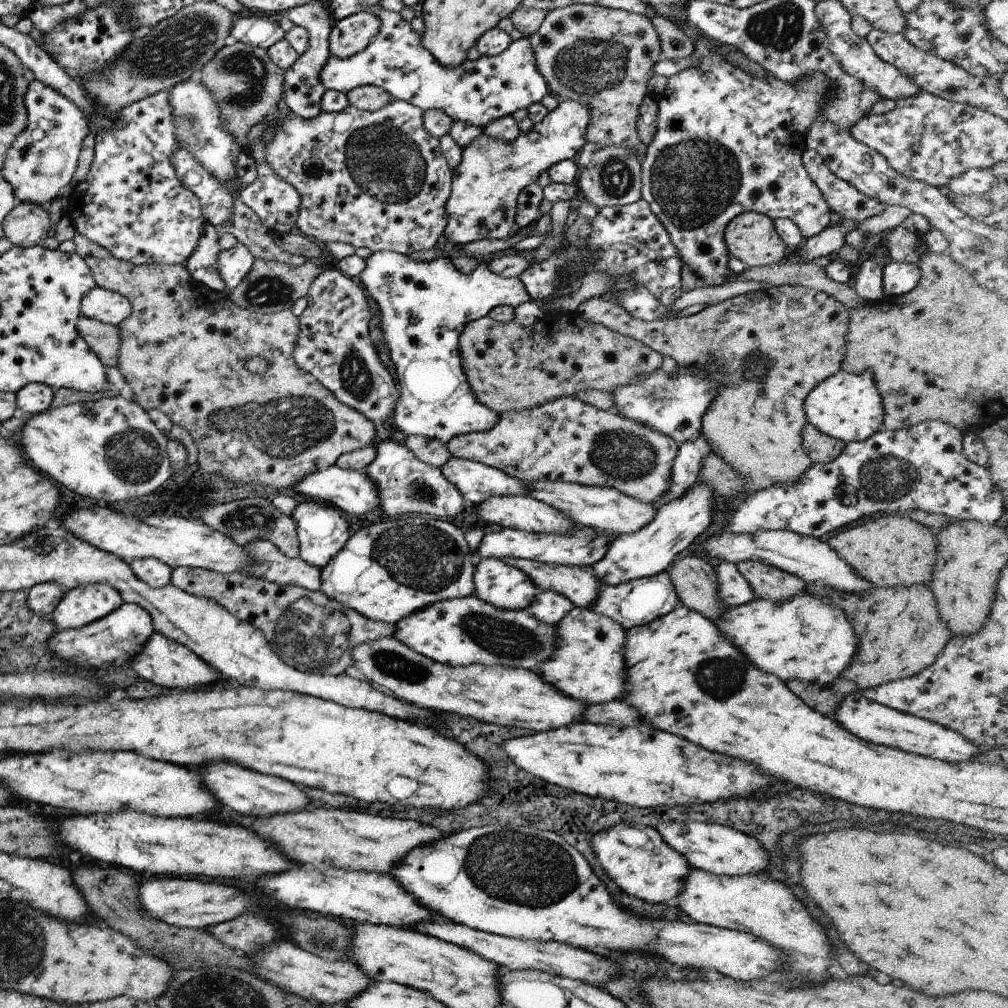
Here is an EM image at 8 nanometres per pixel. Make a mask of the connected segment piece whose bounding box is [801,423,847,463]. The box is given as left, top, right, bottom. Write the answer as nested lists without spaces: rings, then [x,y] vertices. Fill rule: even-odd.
[[[806,423],[801,432],[802,446],[814,463],[834,460],[847,445],[841,440],[821,433],[815,426]]]

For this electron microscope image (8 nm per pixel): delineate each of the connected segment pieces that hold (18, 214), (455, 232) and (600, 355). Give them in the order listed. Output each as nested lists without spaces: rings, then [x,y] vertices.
[[[19,202],[2,221],[6,238],[13,246],[33,247],[48,237],[50,218],[47,207],[31,202]]]
[[[570,99],[558,105],[513,141],[492,138],[484,132],[465,149],[458,167],[452,170],[451,195],[446,203],[447,225],[443,235],[456,246],[482,238],[510,238],[521,228],[516,222],[517,198],[528,185],[537,182],[542,172],[566,159],[576,159],[585,145],[585,132],[590,124],[590,109],[584,103]]]
[[[578,311],[548,312],[528,328],[522,327],[516,320],[499,323],[488,316],[479,318],[464,327],[459,338],[459,351],[461,365],[472,392],[484,406],[498,414],[509,410],[531,409],[558,397],[574,397],[586,389],[611,393],[632,379],[660,370],[662,362],[658,351],[604,325],[583,321]]]

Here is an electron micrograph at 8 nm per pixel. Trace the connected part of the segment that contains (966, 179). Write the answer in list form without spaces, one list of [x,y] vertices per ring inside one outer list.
[[[991,168],[970,169],[956,178],[951,178],[946,188],[965,197],[974,194],[986,195],[998,181],[999,178],[992,175]]]

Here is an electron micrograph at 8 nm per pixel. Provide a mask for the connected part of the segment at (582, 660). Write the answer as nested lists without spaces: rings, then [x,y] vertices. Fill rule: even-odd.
[[[578,606],[554,626],[558,649],[547,661],[539,664],[536,674],[557,691],[581,703],[595,705],[621,700],[627,685],[623,657],[626,630],[621,623]]]

